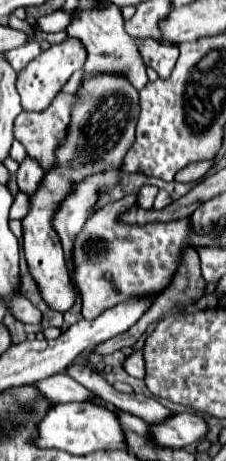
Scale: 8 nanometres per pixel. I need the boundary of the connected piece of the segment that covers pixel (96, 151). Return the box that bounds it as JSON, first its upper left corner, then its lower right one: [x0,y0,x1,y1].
[23,77,139,313]

